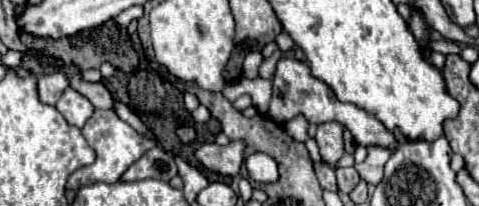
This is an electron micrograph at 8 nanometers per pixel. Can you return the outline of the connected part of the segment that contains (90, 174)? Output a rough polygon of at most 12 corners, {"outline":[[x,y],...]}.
{"outline":[[113,110],[81,128],[97,160],[75,170],[69,190],[115,184],[157,140]]}

